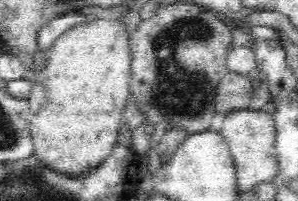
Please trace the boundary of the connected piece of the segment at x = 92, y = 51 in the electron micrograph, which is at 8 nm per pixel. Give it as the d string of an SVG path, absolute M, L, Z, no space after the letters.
M98 18L66 32L44 52L43 67L30 81L32 92L27 99L33 155L44 167L68 177L85 177L87 172L100 167L103 160L111 154L118 143L119 130L122 127L121 114L130 96L132 55L129 36L125 20Z

